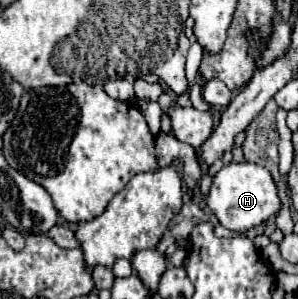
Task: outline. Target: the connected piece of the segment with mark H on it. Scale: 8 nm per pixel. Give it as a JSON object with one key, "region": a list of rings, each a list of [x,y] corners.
{"region":[[[231,162],[229,166],[223,166],[219,174],[213,178],[213,186],[205,202],[211,208],[211,212],[217,216],[221,226],[239,234],[247,234],[255,226],[277,216],[277,212],[281,210],[281,198],[269,170],[265,170],[265,166],[249,162],[241,164]]]}

